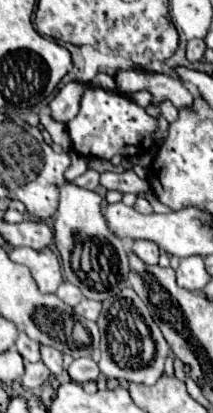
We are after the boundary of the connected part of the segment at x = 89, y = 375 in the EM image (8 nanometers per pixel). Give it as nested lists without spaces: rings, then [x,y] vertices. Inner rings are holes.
[[[80,357],[74,359],[74,363],[68,367],[68,373],[72,381],[76,383],[86,383],[86,381],[98,381],[98,363],[92,357]]]

